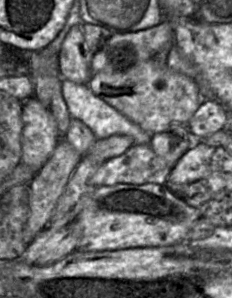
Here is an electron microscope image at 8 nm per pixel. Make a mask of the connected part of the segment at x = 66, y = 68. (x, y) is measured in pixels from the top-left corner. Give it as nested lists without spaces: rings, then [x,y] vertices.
[[[81,25],[73,26],[59,52],[59,70],[62,78],[88,85],[93,75],[91,70],[93,54],[86,45]]]

